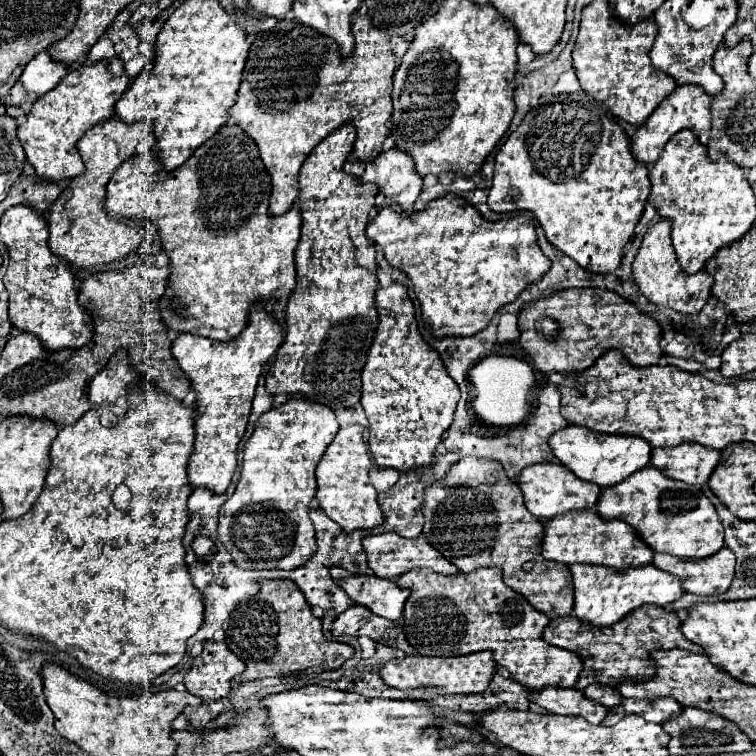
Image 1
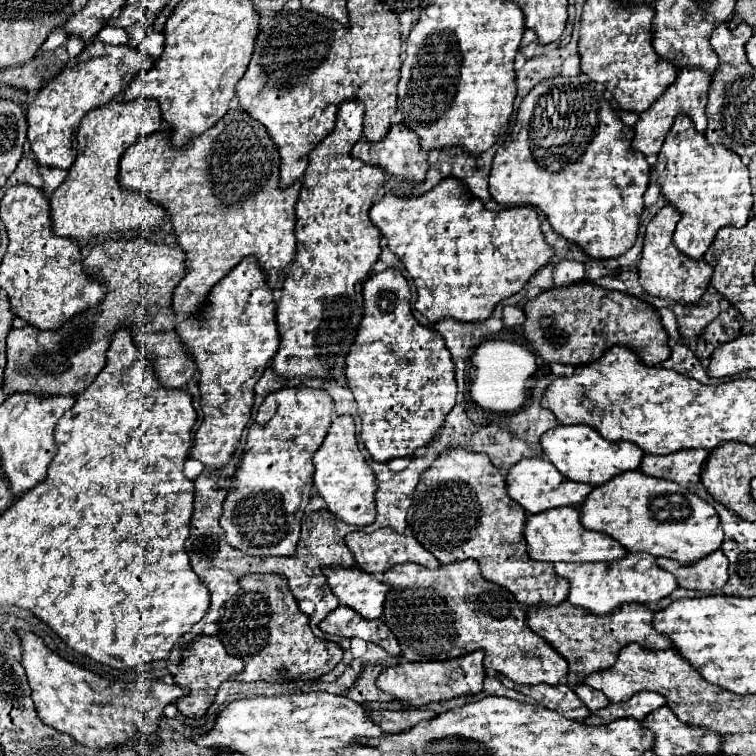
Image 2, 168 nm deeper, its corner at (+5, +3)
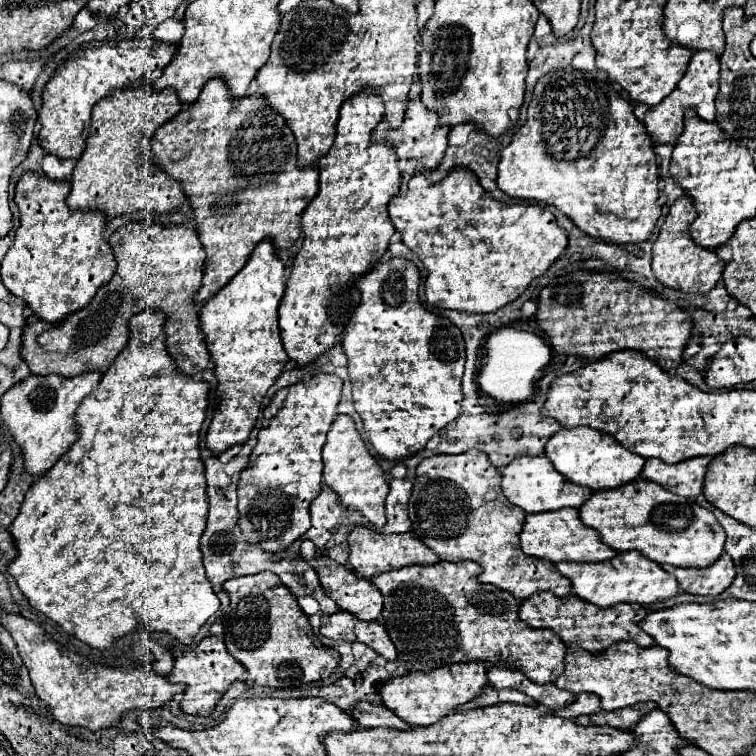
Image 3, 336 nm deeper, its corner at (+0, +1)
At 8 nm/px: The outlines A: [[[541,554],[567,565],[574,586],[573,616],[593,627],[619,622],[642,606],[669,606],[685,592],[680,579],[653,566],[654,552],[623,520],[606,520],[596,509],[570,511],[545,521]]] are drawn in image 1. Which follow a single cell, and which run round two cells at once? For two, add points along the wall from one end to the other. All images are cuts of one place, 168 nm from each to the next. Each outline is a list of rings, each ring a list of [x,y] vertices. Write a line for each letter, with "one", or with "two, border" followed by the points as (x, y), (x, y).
A: two, border (650, 564), (645, 563), (636, 567), (614, 569), (608, 565), (577, 562), (569, 567)

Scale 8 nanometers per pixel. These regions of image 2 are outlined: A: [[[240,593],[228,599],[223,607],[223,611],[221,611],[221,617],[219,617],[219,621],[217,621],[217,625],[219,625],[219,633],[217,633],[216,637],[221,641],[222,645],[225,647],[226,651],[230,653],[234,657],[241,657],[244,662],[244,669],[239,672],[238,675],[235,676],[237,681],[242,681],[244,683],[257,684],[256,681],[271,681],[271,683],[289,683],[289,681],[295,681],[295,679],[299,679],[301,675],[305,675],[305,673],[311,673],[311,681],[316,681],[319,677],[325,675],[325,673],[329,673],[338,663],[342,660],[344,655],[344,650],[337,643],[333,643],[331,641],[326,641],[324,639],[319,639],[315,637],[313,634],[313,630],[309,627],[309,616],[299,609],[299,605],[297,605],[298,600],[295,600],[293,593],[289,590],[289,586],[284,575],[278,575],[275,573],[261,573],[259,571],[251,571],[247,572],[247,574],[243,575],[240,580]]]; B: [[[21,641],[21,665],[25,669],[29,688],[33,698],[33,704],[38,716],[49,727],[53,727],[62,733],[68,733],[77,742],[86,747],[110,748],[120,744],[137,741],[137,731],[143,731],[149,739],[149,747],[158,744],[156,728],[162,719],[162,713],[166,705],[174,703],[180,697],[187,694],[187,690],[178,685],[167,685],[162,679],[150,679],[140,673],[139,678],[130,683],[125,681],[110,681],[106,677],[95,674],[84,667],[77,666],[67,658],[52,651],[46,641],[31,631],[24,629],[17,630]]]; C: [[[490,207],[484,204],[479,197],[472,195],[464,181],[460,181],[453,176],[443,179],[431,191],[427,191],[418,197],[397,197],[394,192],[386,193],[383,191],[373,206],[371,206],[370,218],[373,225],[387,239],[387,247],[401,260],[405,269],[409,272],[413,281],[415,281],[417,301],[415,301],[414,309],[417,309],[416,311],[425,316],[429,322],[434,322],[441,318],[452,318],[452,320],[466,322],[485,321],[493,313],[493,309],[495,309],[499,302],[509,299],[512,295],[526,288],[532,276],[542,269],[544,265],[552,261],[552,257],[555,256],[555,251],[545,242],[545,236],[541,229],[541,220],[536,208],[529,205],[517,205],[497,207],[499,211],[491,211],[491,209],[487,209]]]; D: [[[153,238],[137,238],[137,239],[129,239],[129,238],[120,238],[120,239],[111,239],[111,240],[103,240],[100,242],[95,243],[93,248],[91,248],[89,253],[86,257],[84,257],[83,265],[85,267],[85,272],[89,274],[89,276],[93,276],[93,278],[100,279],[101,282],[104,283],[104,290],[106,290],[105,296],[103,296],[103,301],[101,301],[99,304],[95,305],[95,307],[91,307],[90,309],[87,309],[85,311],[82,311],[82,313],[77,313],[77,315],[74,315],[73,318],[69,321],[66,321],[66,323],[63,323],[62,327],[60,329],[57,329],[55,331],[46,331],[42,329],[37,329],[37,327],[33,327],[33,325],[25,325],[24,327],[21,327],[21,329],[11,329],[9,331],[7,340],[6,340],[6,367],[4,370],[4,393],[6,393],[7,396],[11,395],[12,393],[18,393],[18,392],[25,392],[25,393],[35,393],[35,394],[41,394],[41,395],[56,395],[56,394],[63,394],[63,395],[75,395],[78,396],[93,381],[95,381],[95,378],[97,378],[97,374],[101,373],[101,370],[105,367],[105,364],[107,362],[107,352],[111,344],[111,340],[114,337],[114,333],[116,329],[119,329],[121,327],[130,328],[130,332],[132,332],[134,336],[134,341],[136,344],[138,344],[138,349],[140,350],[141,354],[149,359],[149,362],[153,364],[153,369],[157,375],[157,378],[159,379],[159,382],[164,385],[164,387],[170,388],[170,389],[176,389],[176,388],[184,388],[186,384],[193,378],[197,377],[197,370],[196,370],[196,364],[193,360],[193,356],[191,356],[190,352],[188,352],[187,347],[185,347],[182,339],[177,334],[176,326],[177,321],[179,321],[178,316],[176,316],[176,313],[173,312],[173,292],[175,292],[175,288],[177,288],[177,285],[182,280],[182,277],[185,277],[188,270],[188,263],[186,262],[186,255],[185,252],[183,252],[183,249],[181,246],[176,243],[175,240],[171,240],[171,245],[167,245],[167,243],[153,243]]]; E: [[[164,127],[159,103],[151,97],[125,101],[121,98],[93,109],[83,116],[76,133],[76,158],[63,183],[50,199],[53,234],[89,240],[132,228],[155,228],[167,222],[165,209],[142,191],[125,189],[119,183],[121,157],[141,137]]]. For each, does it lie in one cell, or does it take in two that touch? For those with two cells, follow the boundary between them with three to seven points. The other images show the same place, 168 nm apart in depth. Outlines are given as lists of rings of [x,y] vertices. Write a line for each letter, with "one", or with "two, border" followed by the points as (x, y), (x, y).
A: one
B: one
C: one
D: one
E: one

